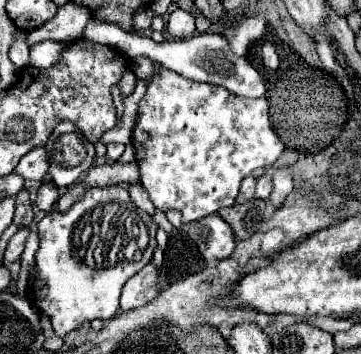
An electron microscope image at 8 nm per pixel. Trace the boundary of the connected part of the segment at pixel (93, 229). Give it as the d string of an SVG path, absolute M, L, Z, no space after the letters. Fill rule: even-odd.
M108 186L108 188L90 188L84 198L80 198L68 212L52 212L38 224L38 236L40 236L40 250L36 254L36 266L38 276L30 290L30 300L36 304L36 308L50 316L54 332L58 336L64 336L72 330L76 330L84 320L108 320L114 318L120 310L120 290L126 284L128 278L132 278L138 270L142 270L154 254L156 248L156 224L154 220L136 208L136 204L130 200L130 194L122 186ZM102 208L108 208L108 224L118 226L118 218L138 218L146 224L150 244L142 252L140 260L116 264L116 266L104 266L102 258L102 238L100 238L100 214Z

